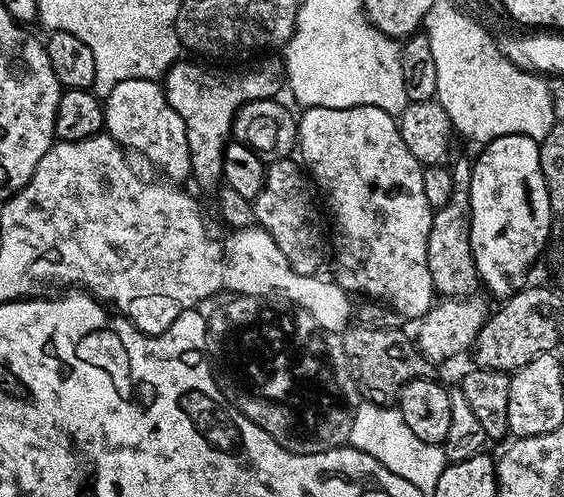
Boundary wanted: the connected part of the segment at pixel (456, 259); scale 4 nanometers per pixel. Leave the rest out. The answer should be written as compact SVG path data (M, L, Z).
M469 160L456 161L449 166L452 175L452 199L448 199L444 207L433 210L432 227L428 231L428 271L432 275L435 294L446 299L473 294L480 285L470 242L472 165Z

